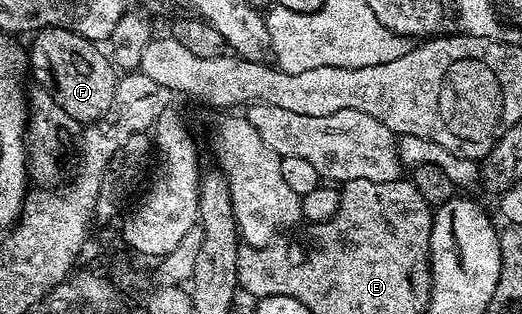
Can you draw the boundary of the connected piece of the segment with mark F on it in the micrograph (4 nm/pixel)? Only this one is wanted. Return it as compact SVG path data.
M50 26L38 29L36 34L31 46L27 48L27 66L30 75L33 74L40 86L49 94L52 102L71 119L81 122L80 124L97 122L111 106L117 79L116 70L107 62L107 58L103 56L96 43L87 41L77 33Z

